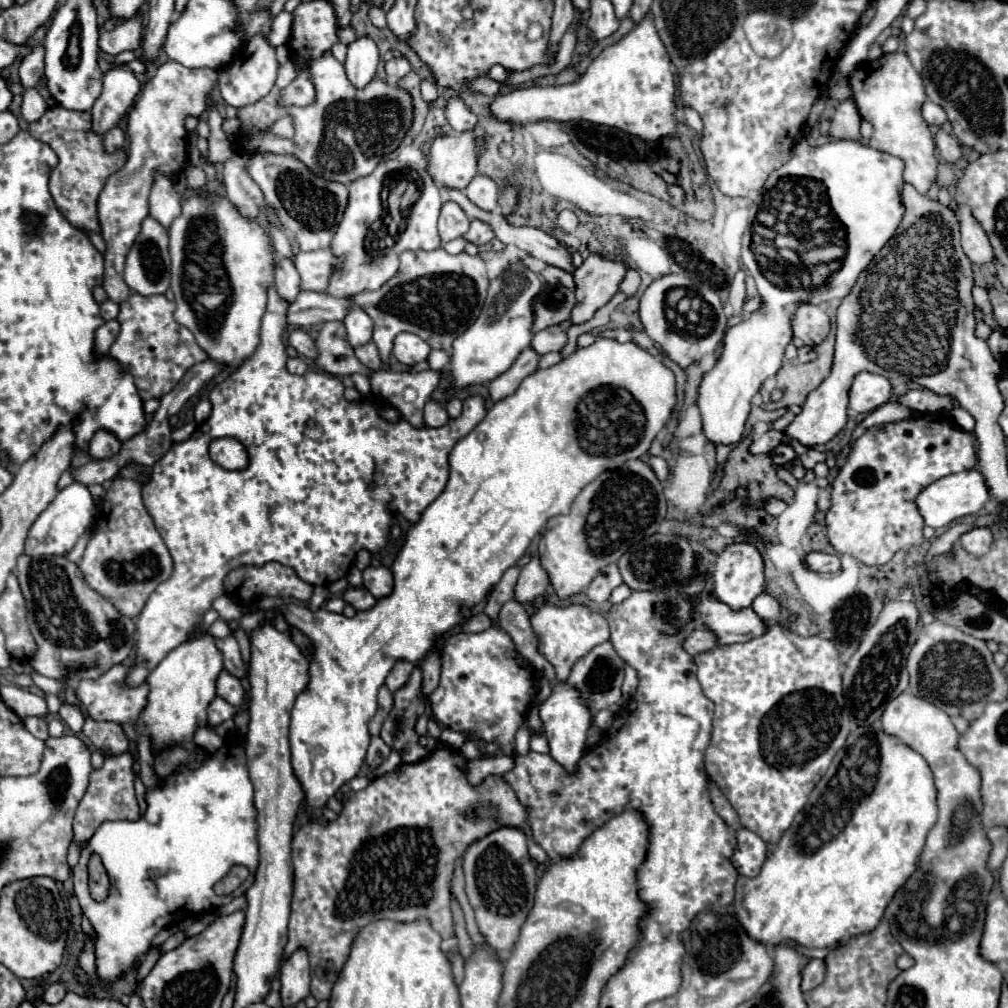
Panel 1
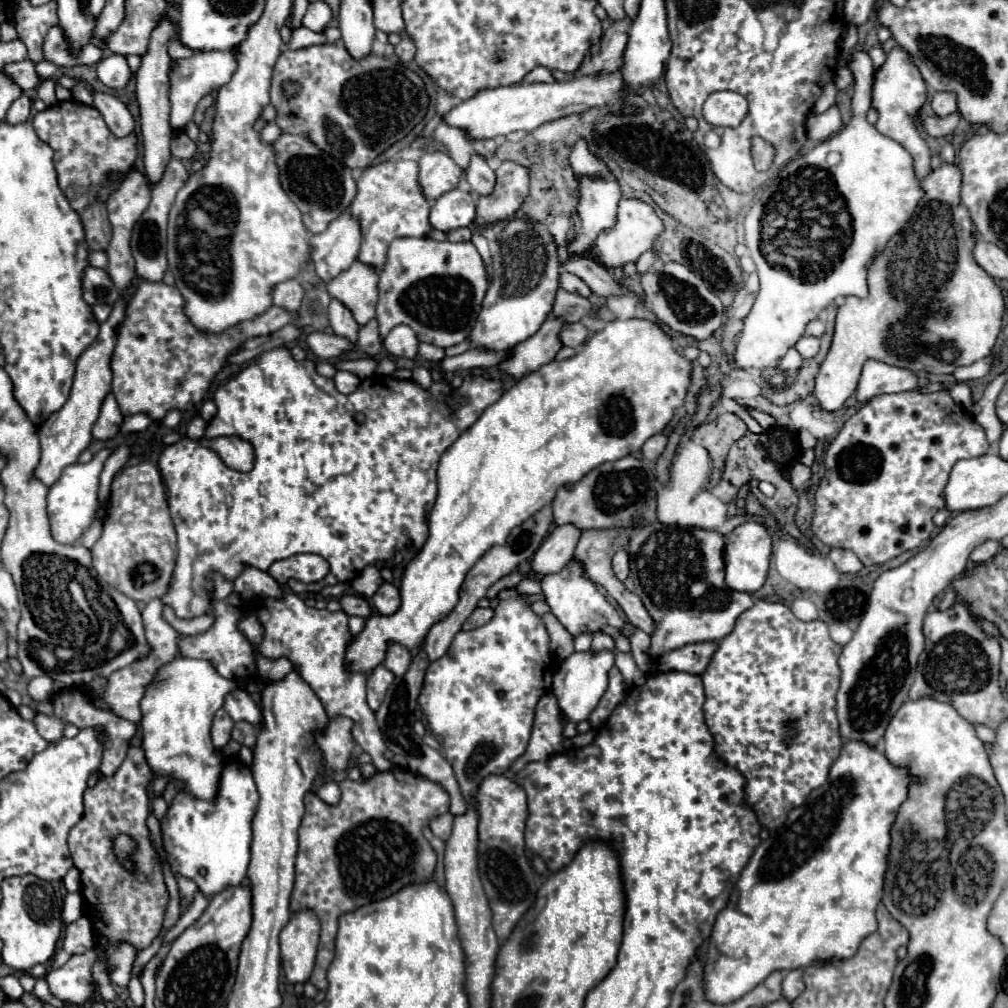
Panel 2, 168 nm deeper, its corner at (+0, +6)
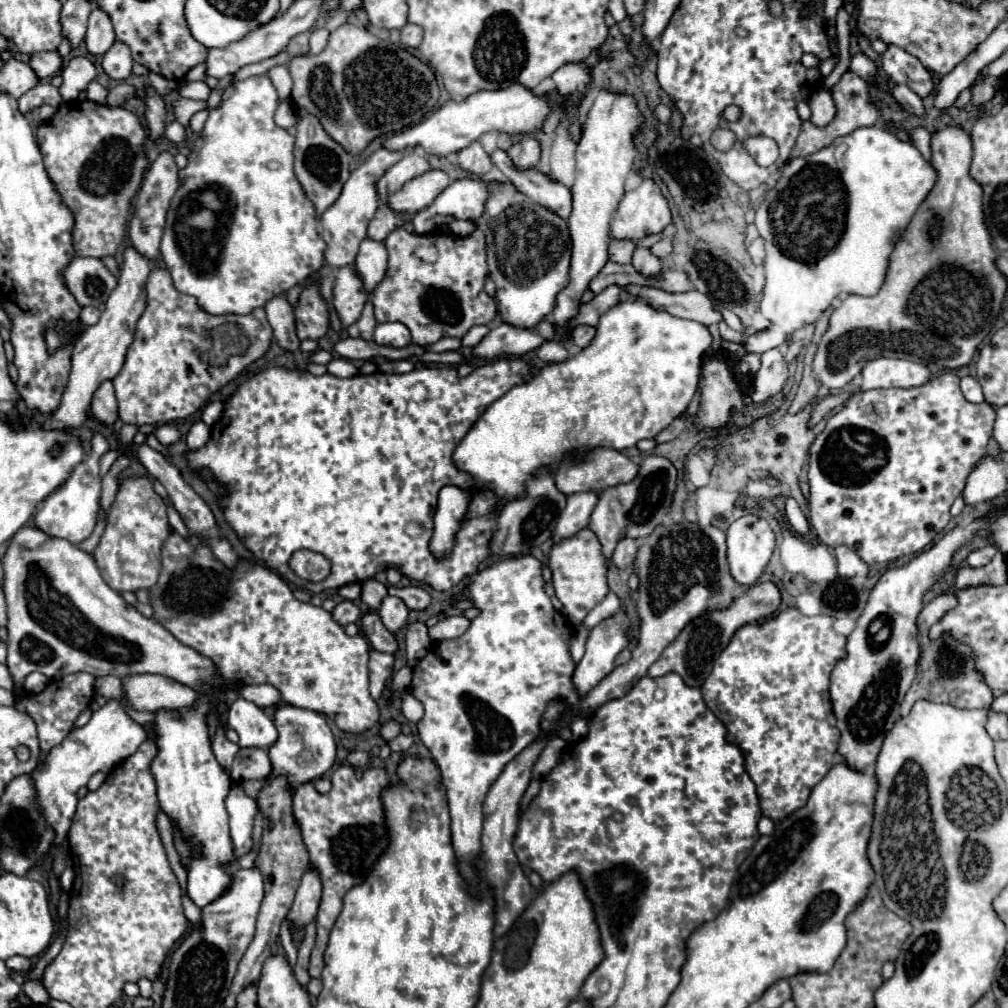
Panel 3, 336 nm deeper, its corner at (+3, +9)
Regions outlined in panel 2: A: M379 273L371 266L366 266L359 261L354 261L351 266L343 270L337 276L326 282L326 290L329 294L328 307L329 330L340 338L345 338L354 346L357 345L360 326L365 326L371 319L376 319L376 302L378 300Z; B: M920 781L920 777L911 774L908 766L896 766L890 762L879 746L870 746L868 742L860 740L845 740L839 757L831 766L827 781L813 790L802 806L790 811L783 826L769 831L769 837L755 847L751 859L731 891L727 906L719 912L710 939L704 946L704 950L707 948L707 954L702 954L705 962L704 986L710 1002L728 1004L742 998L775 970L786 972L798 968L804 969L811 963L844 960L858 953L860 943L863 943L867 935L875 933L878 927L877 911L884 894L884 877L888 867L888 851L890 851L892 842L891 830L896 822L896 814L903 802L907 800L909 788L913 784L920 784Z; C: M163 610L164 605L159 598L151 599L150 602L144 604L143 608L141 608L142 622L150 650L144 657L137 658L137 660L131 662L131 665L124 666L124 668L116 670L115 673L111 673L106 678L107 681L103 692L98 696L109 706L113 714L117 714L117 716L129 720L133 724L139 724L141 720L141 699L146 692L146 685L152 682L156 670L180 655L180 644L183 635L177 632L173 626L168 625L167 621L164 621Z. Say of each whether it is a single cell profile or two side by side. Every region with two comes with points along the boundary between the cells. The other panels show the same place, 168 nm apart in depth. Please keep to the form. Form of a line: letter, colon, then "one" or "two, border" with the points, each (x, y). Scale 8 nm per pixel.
A: two, border (332, 299), (337, 299), (350, 312), (359, 326)
B: one
C: one

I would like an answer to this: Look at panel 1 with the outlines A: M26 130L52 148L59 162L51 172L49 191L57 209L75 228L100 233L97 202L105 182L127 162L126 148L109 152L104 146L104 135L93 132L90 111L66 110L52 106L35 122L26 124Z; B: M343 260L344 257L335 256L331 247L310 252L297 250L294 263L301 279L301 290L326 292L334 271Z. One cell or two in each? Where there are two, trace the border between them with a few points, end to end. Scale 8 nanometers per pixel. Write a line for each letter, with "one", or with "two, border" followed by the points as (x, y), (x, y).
A: one
B: one

